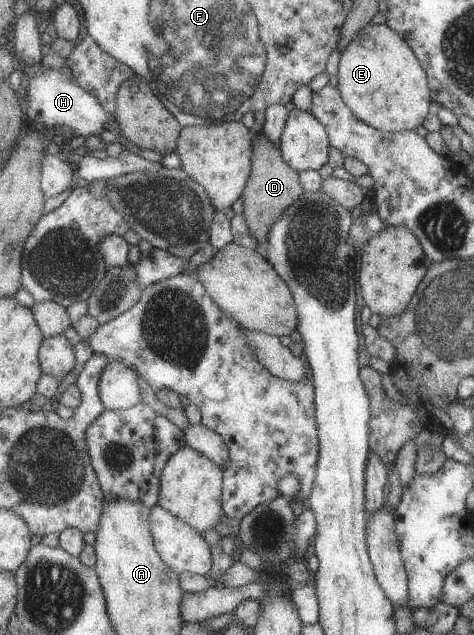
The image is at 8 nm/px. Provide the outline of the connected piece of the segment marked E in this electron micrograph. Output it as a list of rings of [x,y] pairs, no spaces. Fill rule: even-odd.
[[[388,25],[363,26],[340,52],[337,68],[340,98],[350,112],[379,131],[404,132],[422,124],[430,104],[427,76],[412,49]]]

